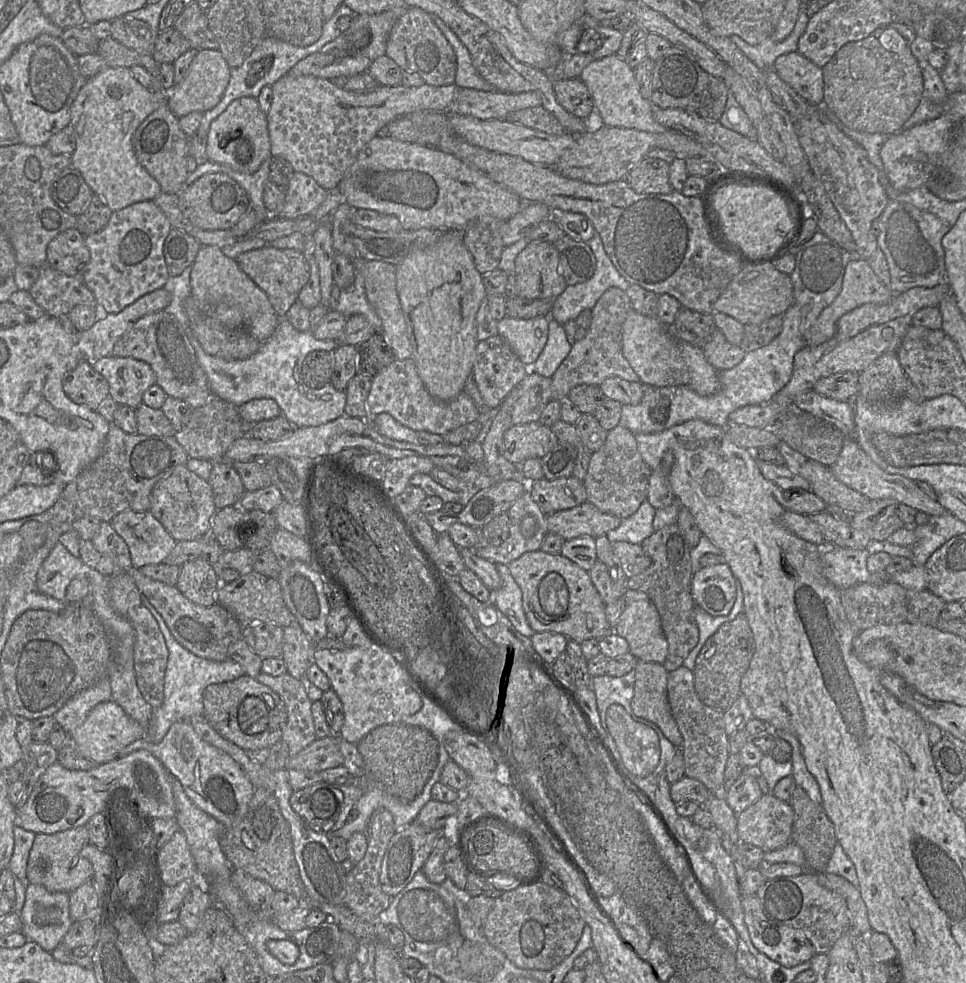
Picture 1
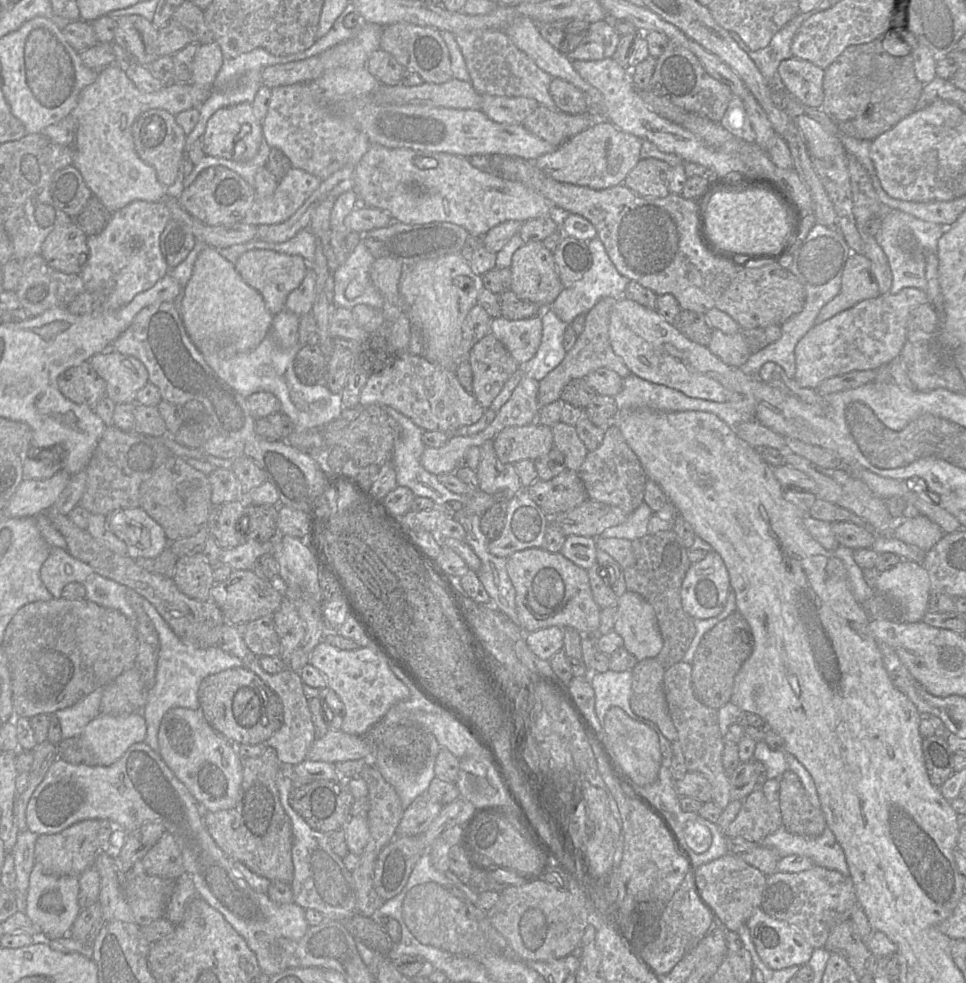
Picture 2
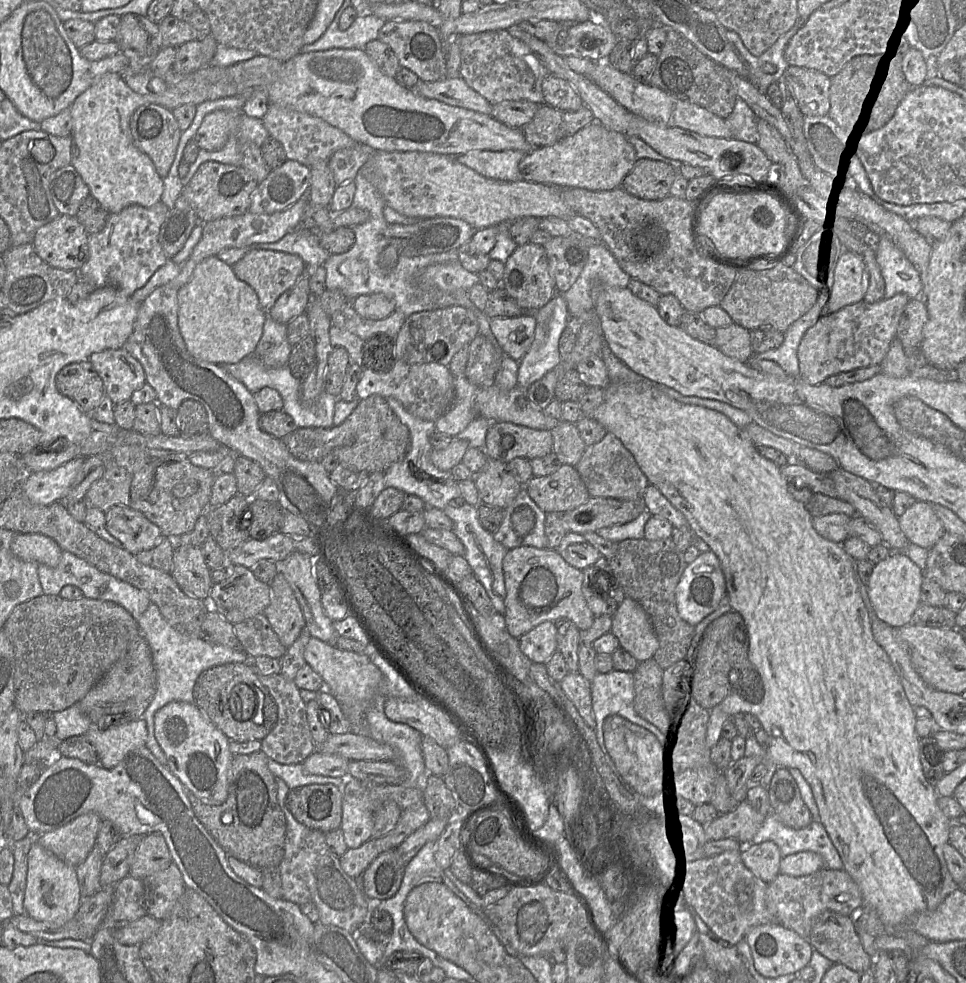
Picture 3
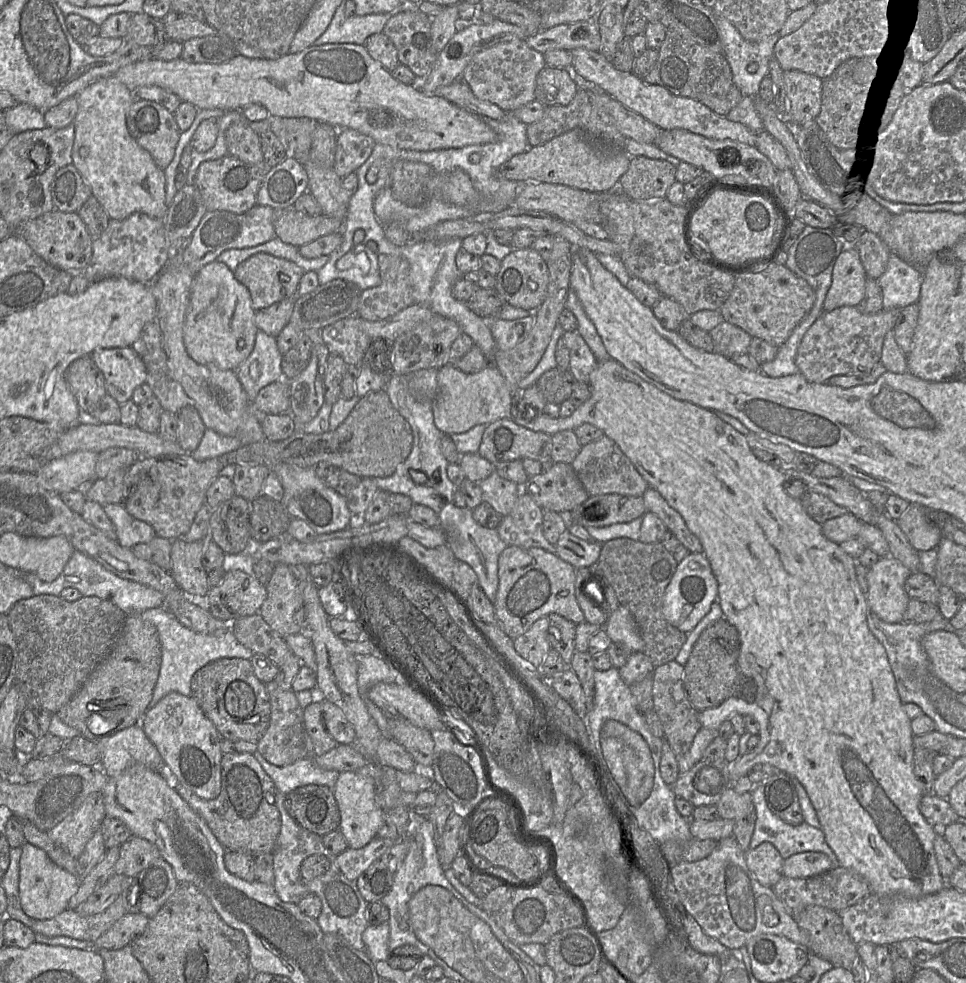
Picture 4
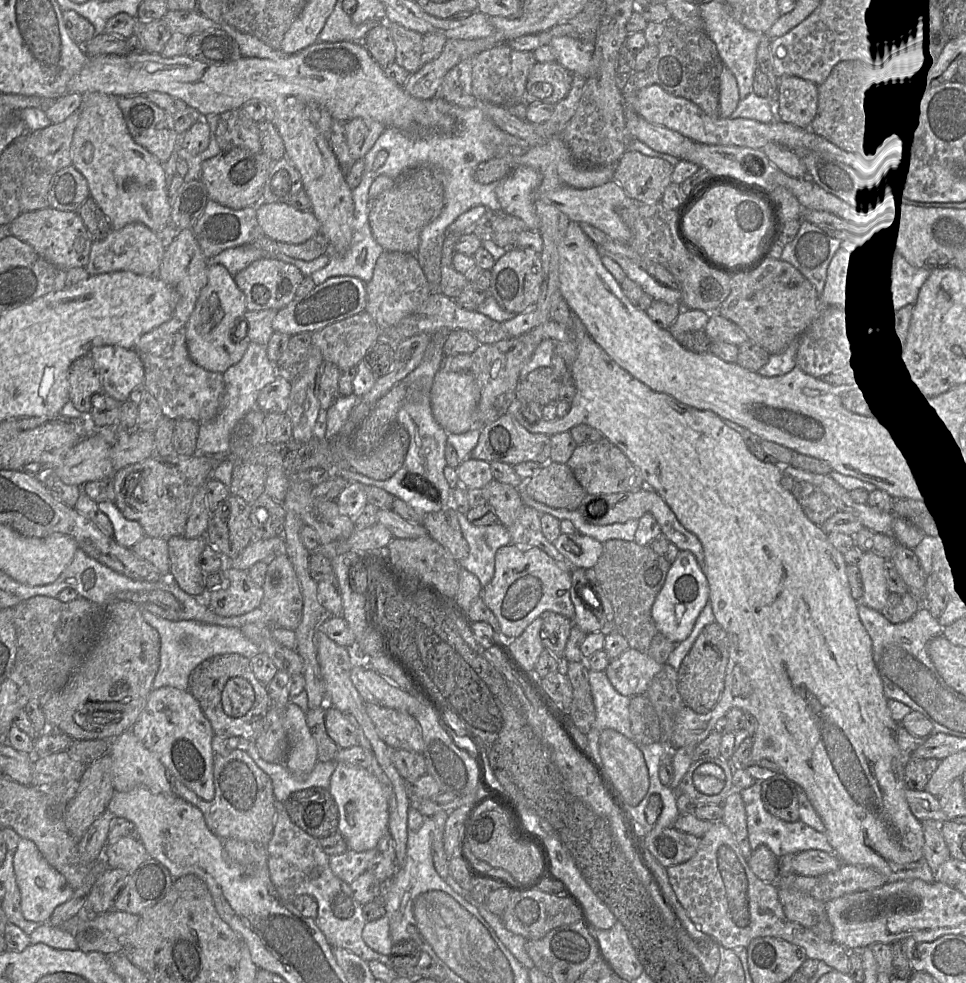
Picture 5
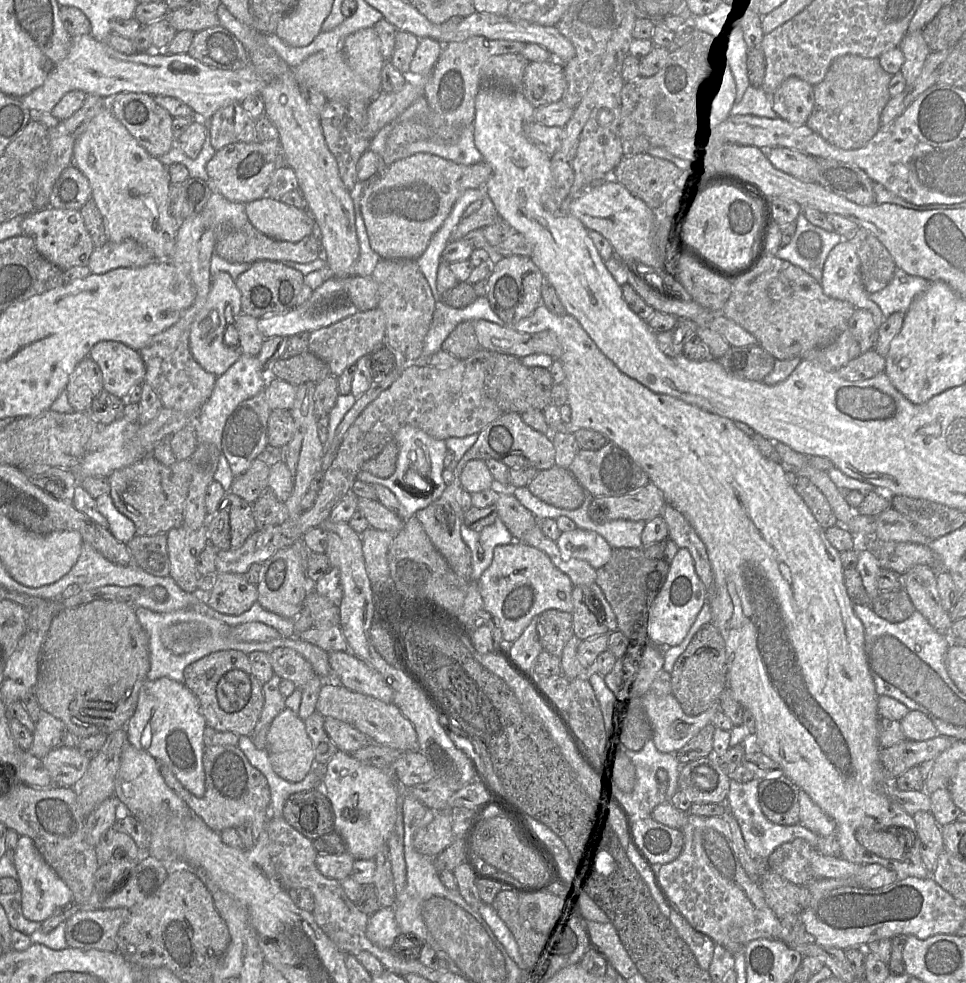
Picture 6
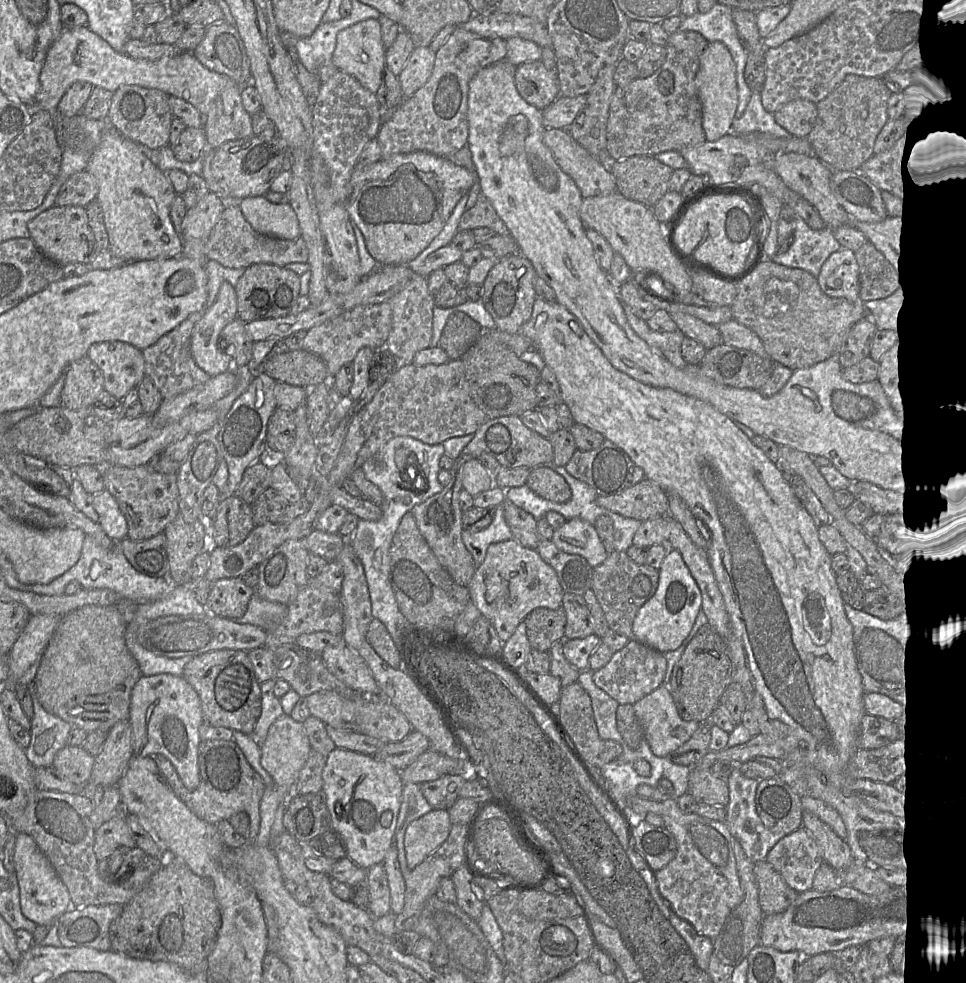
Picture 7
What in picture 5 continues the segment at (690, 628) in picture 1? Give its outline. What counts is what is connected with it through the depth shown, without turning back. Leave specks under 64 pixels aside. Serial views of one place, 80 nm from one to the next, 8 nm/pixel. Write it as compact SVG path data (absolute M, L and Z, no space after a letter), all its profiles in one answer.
M611 539L603 543L602 553L593 567L598 584L610 600L613 609L613 625L623 635L630 648L650 656L664 664L680 642L664 636L656 627L651 608L660 592L671 567L663 555L656 554L649 546L640 546L635 541Z

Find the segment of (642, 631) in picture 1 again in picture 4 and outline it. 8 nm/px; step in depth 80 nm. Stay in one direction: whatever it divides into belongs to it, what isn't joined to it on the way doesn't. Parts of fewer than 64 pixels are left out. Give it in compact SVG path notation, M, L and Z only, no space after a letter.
M619 605L610 614L603 629L612 642L625 645L631 652L644 652L644 641L637 624L625 606Z

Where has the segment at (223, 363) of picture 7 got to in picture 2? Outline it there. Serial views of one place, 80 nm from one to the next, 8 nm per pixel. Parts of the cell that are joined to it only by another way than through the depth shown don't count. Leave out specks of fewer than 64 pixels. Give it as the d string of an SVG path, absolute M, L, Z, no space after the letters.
M204 246L195 260L191 277L183 288L179 314L190 340L201 354L226 356L257 347L270 333L273 319L261 294L241 278L233 263L211 246Z

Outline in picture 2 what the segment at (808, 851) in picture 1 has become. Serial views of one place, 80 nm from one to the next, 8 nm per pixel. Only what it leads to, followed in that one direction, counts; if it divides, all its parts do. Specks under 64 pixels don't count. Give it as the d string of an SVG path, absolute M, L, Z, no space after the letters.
M789 770L779 777L778 805L783 826L790 833L815 838L825 830L826 821L822 810L810 803L799 778Z

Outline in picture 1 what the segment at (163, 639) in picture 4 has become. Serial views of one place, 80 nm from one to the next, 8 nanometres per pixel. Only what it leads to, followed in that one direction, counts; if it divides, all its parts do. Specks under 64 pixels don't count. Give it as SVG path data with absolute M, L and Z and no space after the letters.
M141 593L140 598L143 605L156 620L168 649L163 703L161 706L153 708L152 716L146 727L146 737L153 743L158 744L175 722L188 719L192 715L203 715L203 692L208 685L234 680L245 675L246 672L239 663L230 658L217 662L199 657L185 649L175 640L165 621L149 600Z

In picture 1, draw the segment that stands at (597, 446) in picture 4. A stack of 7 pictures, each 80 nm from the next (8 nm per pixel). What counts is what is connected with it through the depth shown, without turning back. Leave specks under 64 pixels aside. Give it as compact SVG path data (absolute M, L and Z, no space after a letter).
M618 425L608 431L604 444L591 454L587 474L583 480L587 502L599 510L625 519L634 514L647 499L648 482L652 470L644 462L629 429Z

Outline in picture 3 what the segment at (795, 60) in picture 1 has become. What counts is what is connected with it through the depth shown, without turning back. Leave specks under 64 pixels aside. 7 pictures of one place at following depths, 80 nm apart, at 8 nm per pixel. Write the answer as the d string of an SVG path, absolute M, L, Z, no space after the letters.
M788 65L783 77L804 116L828 115L830 78L805 67Z

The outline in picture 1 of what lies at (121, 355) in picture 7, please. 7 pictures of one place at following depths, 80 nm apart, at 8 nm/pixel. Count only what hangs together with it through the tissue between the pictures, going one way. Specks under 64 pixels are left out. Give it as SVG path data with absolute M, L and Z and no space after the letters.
M109 355L92 362L96 372L109 384L109 396L119 405L133 409L140 406L144 392L156 384L151 366L131 357Z

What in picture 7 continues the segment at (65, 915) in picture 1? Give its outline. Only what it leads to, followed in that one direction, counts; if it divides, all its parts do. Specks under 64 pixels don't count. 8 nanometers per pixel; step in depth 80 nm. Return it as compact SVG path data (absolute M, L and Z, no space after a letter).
M16 833L14 863L22 914L37 926L54 924L59 916L71 908L71 898L67 887L49 860L38 848L34 839L26 833Z

